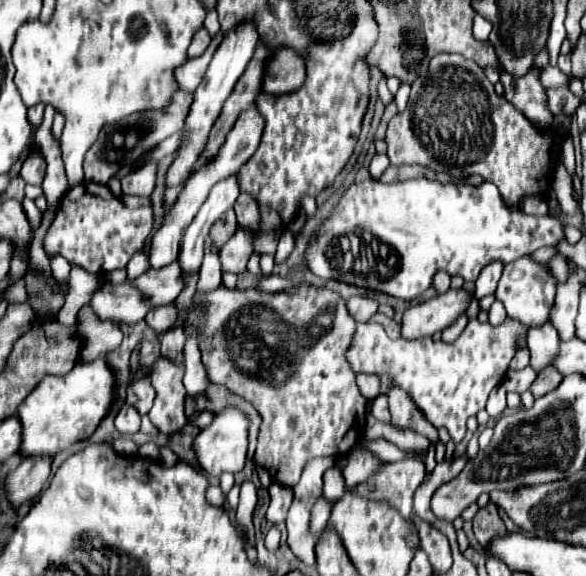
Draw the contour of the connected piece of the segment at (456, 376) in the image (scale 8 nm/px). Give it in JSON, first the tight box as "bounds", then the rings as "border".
{"bounds":[346,316,530,444],"border":[[[508,316],[498,326],[470,320],[466,330],[452,344],[432,340],[430,336],[416,340],[400,338],[394,342],[386,336],[382,324],[358,322],[346,350],[346,360],[354,374],[378,374],[382,380],[380,394],[386,394],[390,384],[398,384],[406,392],[412,392],[412,400],[424,408],[428,420],[432,420],[436,428],[448,428],[452,440],[458,444],[466,434],[466,420],[482,410],[490,390],[502,384],[508,364],[516,354],[516,344],[518,340],[528,338],[528,330],[530,328],[526,324]]]}

